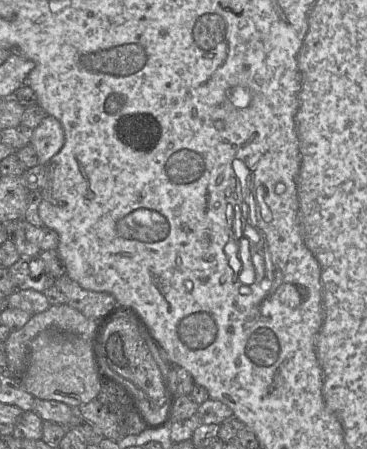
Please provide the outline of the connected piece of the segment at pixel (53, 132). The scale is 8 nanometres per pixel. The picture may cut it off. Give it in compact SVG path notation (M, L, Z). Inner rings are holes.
M46 115L38 127L33 130L30 144L36 150L39 164L47 165L63 147L64 129L53 116Z

